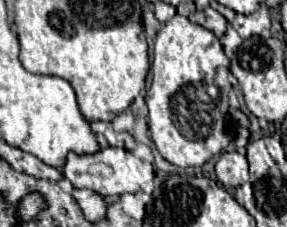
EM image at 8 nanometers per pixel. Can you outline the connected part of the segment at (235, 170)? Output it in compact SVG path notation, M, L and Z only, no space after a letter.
M224 152L216 162L216 176L226 188L238 188L248 180L248 161L238 152Z

